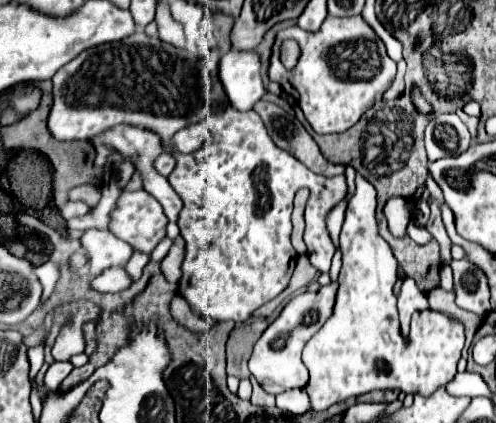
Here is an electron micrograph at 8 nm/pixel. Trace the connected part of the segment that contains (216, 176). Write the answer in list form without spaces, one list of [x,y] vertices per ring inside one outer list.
[[[139,29],[123,41],[105,43],[103,47],[93,47],[79,53],[53,75],[53,107],[49,117],[49,131],[59,141],[89,141],[95,135],[123,123],[157,133],[163,147],[169,147],[177,131],[197,121],[205,121],[209,125],[209,131],[213,133],[211,143],[189,155],[171,151],[177,165],[169,177],[169,183],[185,203],[179,215],[181,237],[187,241],[179,289],[187,303],[205,319],[243,323],[255,309],[275,299],[289,285],[298,258],[291,245],[291,211],[293,197],[301,188],[308,188],[311,192],[305,207],[305,243],[309,249],[309,259],[321,273],[329,271],[336,248],[327,231],[327,215],[347,193],[345,176],[327,178],[315,175],[271,141],[261,117],[255,111],[239,113],[231,109],[231,103],[223,93],[223,85],[219,85],[217,47],[213,47],[209,57],[201,57],[197,51],[187,47],[177,49],[159,41],[159,37],[147,37],[143,29]]]

